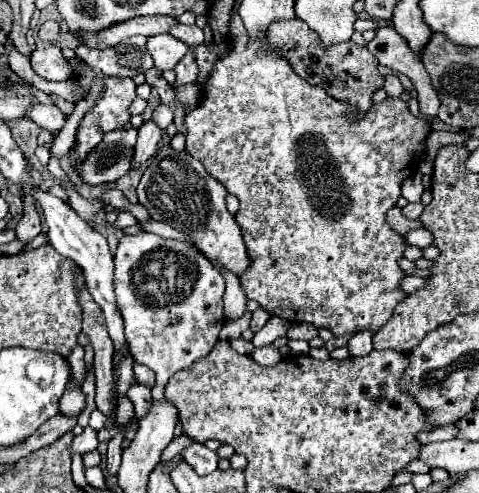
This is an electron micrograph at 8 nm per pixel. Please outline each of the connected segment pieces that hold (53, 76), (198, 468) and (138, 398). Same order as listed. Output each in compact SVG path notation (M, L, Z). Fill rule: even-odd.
M55 44L33 50L31 66L33 66L33 72L45 80L59 82L59 80L73 78L73 68L69 66L69 60L61 54L61 48Z
M197 442L189 444L187 448L181 450L181 456L183 456L183 460L185 460L187 464L193 466L193 470L195 470L199 476L207 476L207 474L211 474L213 470L217 470L217 460L219 460L219 456L217 456L213 450L205 448L203 444L197 444Z
M135 380L135 382L129 386L127 396L129 396L129 400L131 400L133 406L135 406L135 418L141 418L141 416L147 412L149 404L151 404L151 388L145 386L145 384L139 384L139 382Z

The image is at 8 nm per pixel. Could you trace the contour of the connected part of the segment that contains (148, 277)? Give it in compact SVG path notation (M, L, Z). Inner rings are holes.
M141 232L137 236L123 236L119 240L115 260L115 296L125 322L125 340L129 344L131 356L135 362L149 366L157 374L155 388L163 390L163 384L183 368L189 368L193 362L205 358L215 342L219 340L221 326L225 324L223 316L223 292L225 280L211 266L211 262L193 250L185 242L165 240L157 234Z

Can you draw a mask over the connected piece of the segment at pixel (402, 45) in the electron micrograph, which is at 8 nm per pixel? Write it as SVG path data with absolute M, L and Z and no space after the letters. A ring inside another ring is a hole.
M387 26L387 28L379 28L375 38L367 44L367 48L371 50L371 54L379 60L379 64L391 68L391 70L399 70L401 74L405 74L417 88L417 98L419 98L419 112L423 116L437 116L439 110L439 98L429 82L429 74L425 70L425 66L419 62L419 58L415 56L415 52L409 48L407 40L397 34L395 28Z

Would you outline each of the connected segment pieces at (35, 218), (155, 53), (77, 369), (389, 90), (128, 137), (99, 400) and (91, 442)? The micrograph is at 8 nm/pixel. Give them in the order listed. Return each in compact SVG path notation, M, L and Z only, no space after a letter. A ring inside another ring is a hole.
M23 194L23 202L25 202L23 216L15 226L15 236L21 242L31 242L41 232L41 220L35 210L35 202L31 202L31 198L27 198L27 194Z
M159 34L159 36L151 36L147 40L147 50L155 60L155 68L157 70L173 70L175 64L179 62L179 58L183 58L183 54L187 54L189 46L177 38L173 38L171 34Z
M75 346L73 350L71 350L71 354L69 354L69 366L71 366L71 372L73 372L73 378L79 382L79 384L83 384L83 380L85 380L85 362L83 362L83 346Z
M388 75L384 77L384 90L388 96L399 97L405 91L400 80L395 75Z
M121 128L105 134L105 138L77 164L77 174L85 184L115 182L131 168L131 154L137 140L135 128Z
M75 266L75 288L77 288L77 298L79 306L83 310L83 332L89 338L89 344L95 350L95 382L97 382L97 396L95 404L97 408L109 418L115 410L113 400L111 400L111 390L113 390L113 342L107 334L107 326L103 322L103 310L99 310L99 304L91 298L83 270Z
M85 428L81 436L75 436L73 442L71 442L71 454L85 454L85 452L91 452L95 450L99 444L97 440L97 432L93 428Z

